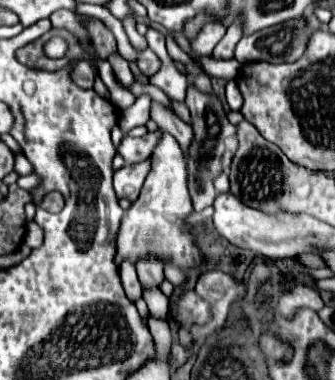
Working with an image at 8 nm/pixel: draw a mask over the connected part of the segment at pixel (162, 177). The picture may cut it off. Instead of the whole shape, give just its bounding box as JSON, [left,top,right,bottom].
[116,129,200,267]

